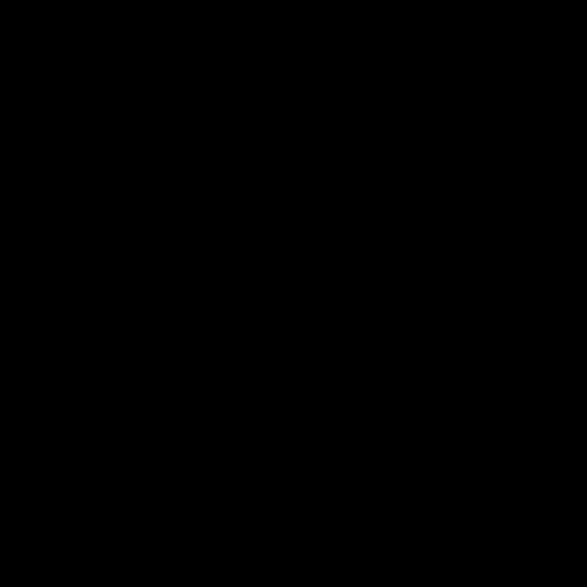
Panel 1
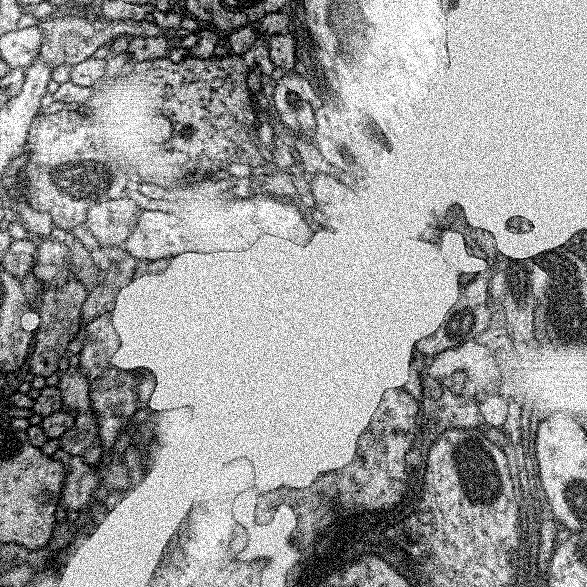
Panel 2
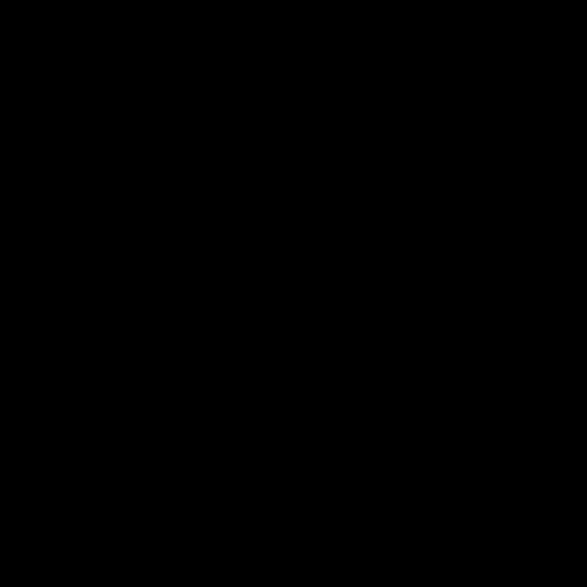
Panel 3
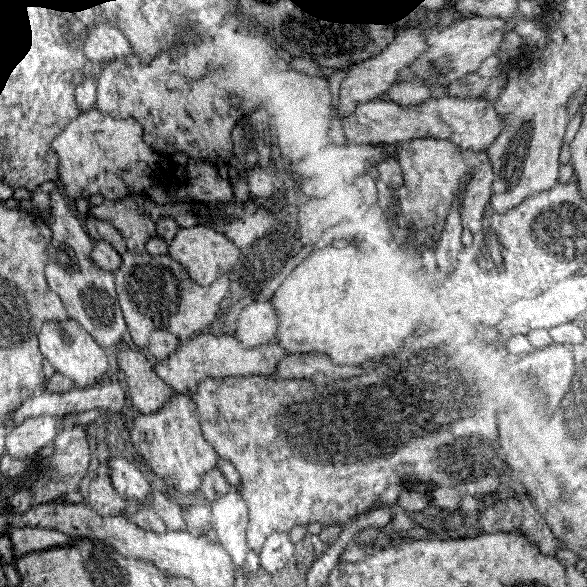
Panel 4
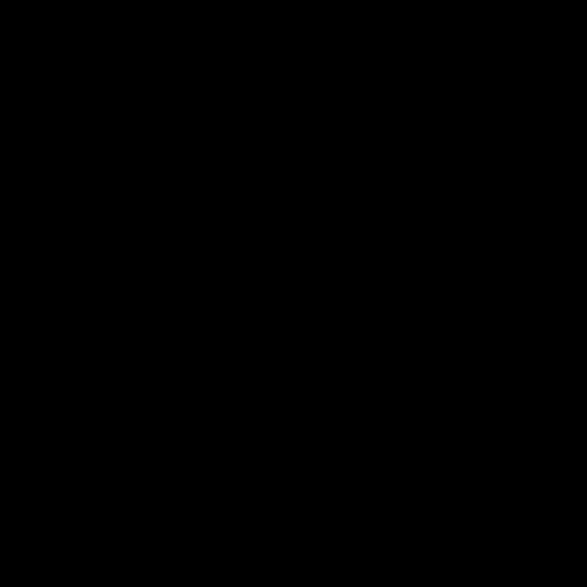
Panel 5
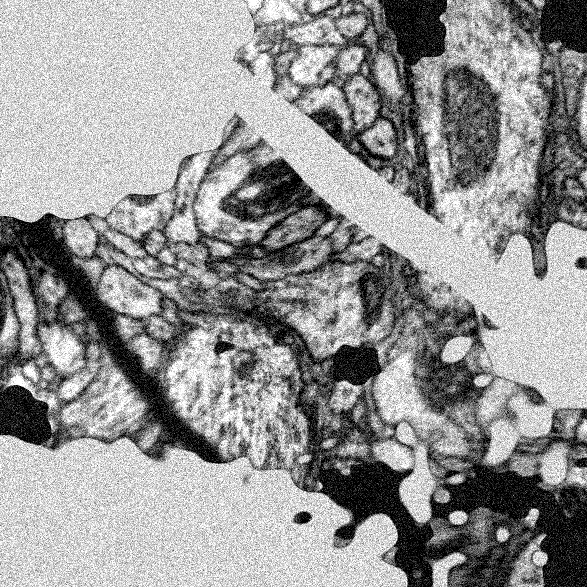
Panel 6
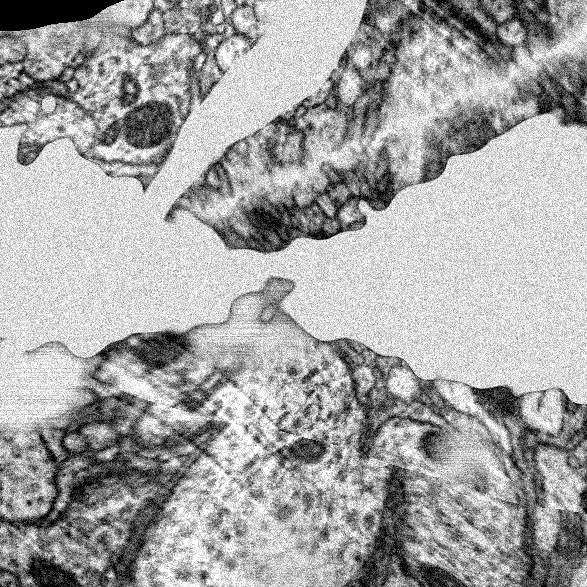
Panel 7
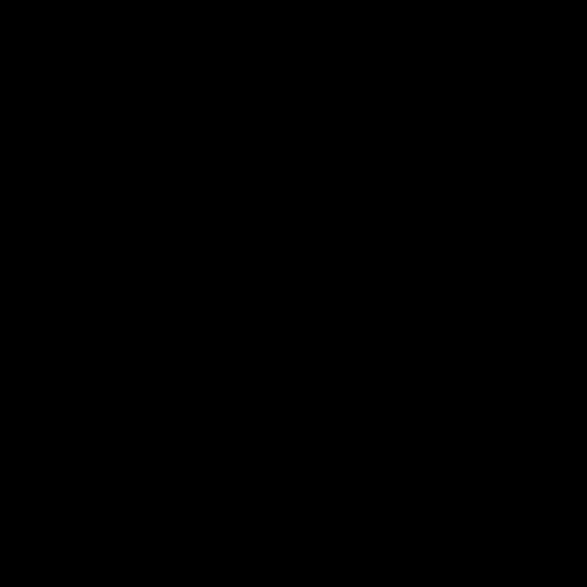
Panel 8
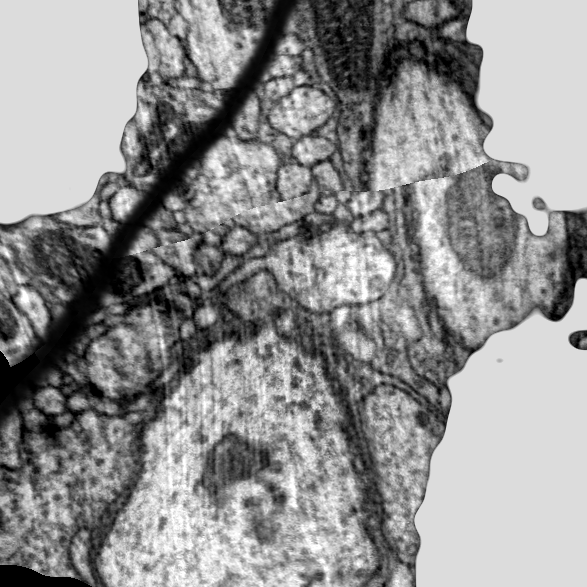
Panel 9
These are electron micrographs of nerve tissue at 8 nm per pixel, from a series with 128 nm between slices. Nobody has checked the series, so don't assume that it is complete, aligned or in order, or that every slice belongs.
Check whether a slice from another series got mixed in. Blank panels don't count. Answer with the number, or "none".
4

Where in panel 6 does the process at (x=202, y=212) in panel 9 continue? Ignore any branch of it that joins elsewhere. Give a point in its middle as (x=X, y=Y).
(x=240, y=224)

